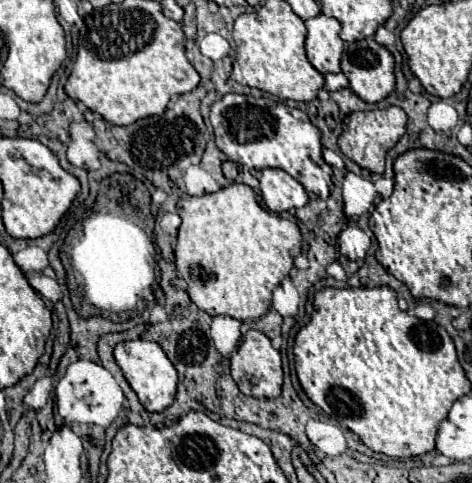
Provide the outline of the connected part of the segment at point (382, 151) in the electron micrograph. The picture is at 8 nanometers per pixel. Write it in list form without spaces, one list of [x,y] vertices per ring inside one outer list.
[[[388,106],[384,110],[370,110],[370,112],[352,112],[348,124],[338,140],[340,150],[344,156],[354,160],[360,168],[370,170],[374,174],[384,172],[384,160],[388,150],[406,134],[406,112],[398,106]]]

